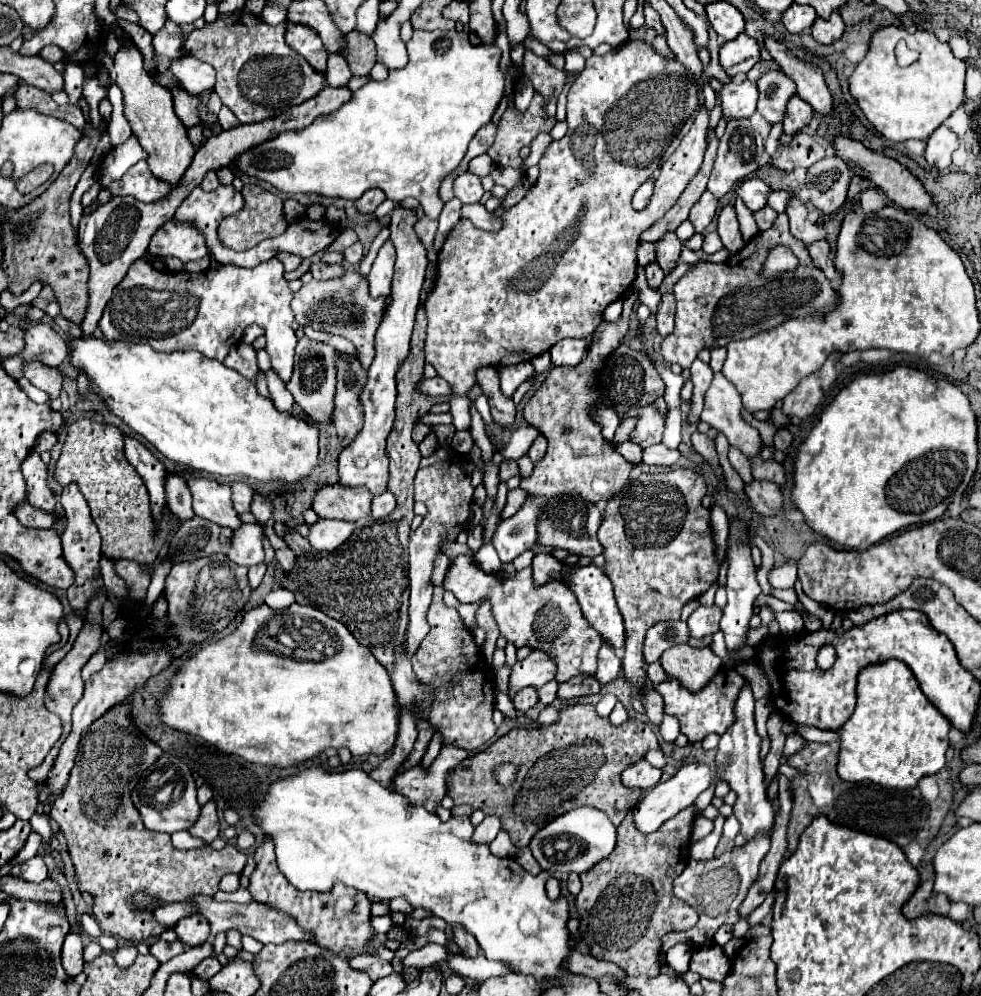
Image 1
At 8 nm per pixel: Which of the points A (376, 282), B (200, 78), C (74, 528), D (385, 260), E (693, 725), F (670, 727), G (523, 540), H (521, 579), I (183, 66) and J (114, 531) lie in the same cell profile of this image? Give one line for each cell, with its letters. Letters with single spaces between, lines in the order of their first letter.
A D
B I
C
E
F
G
H
J

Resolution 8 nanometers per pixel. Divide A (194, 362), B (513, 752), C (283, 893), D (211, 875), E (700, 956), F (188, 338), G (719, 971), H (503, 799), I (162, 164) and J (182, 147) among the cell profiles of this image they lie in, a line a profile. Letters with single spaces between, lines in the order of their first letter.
A
B H
C
D
E G
F
I J

